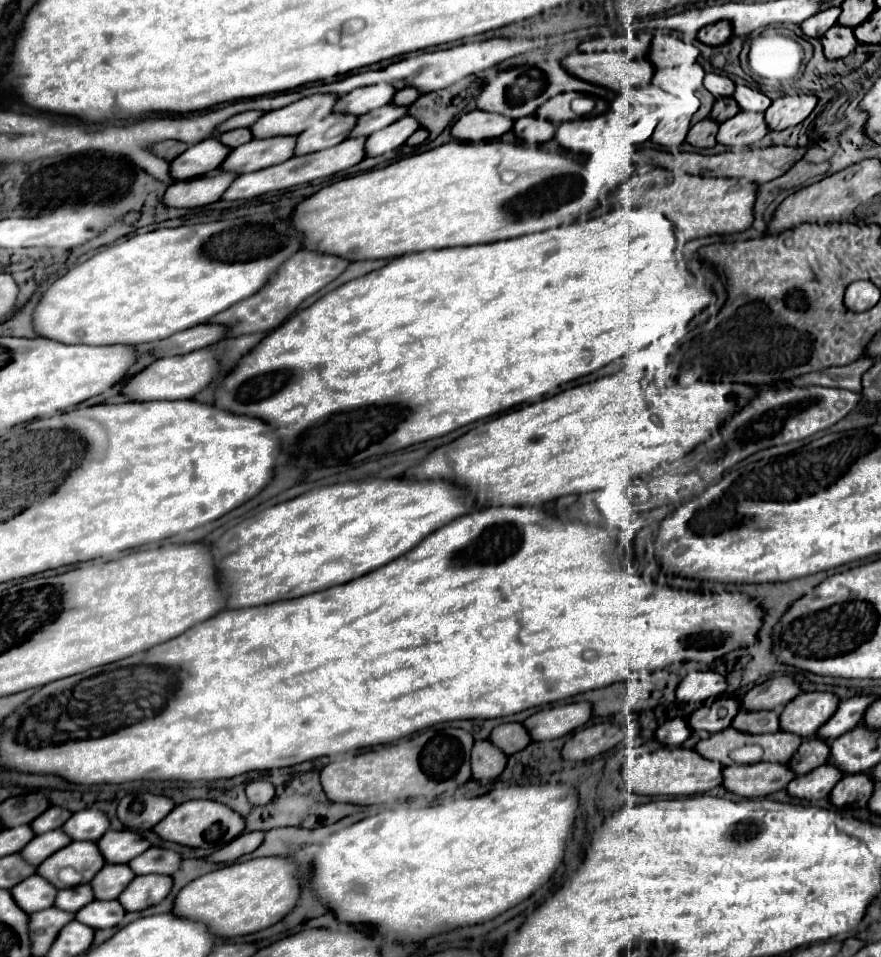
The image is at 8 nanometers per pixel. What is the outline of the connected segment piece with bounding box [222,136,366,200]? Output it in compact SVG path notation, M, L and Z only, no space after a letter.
M366 136L348 138L346 142L340 142L338 146L332 146L332 148L320 150L320 152L312 152L312 154L304 154L304 156L292 156L290 160L286 160L282 164L268 166L268 168L262 168L262 170L256 170L250 174L242 174L230 184L230 188L222 194L222 198L224 200L248 200L248 198L256 198L260 194L272 192L272 190L286 190L286 188L296 186L296 184L304 184L304 182L310 182L316 178L332 176L340 170L346 170L346 168L358 164L360 160L364 160L364 156L366 156L364 146L366 146Z

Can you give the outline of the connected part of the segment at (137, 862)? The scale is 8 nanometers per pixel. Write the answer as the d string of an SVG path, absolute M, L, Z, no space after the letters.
M150 848L146 850L146 854L140 854L138 858L134 858L128 866L136 872L136 874L176 874L180 870L182 858L178 852L174 850L166 850L166 848Z

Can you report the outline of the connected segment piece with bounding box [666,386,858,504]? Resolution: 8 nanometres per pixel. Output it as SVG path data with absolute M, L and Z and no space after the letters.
M782 386L778 390L764 390L718 434L700 444L682 460L668 466L668 504L678 504L698 496L702 490L706 490L706 486L718 482L726 470L758 450L804 440L830 428L840 420L840 416L844 418L856 406L856 402L858 394L828 386L794 386L794 390L790 390L790 386Z

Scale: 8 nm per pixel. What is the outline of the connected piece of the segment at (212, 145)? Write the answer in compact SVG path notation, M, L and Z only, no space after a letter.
M206 138L194 146L190 146L184 154L180 154L176 160L172 160L170 164L170 174L176 180L190 180L190 178L198 178L214 168L220 166L222 160L226 160L226 156L232 150L224 144L218 142L218 138Z

